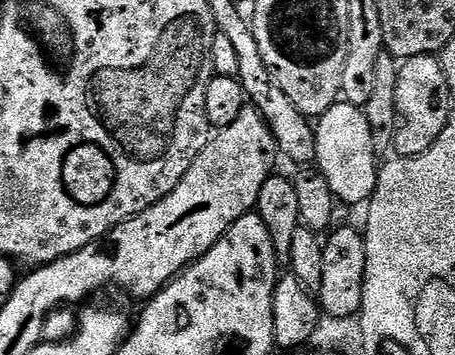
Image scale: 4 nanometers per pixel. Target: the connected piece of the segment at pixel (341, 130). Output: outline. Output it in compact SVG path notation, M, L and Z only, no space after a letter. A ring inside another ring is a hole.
M339 103L329 109L323 117L317 118L316 132L316 169L328 179L335 198L350 205L369 202L378 185L380 168L379 154L374 151L372 127L368 127L365 112L359 106Z

